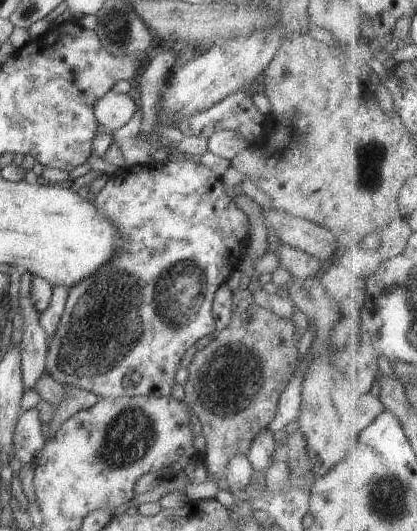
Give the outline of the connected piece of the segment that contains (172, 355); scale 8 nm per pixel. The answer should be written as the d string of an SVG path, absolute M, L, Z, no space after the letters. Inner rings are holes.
M192 161L153 162L151 165L136 164L120 169L116 174L108 177L105 187L97 194L94 205L105 218L109 218L109 222L113 222L113 226L117 226L117 230L121 234L122 246L119 250L115 250L117 254L113 254L113 258L109 262L105 262L95 274L89 274L87 278L83 278L81 282L77 282L75 286L68 289L68 297L61 320L57 324L55 334L49 338L48 342L49 352L46 358L45 372L55 382L87 390L87 392L92 392L101 398L135 395L153 395L155 398L159 398L159 396L172 394L175 372L180 367L181 355L199 338L217 333L215 317L212 313L215 293L221 284L225 284L230 278L237 275L238 264L247 250L249 228L251 228L249 218L227 195L223 184L223 180L217 177L211 169Z

